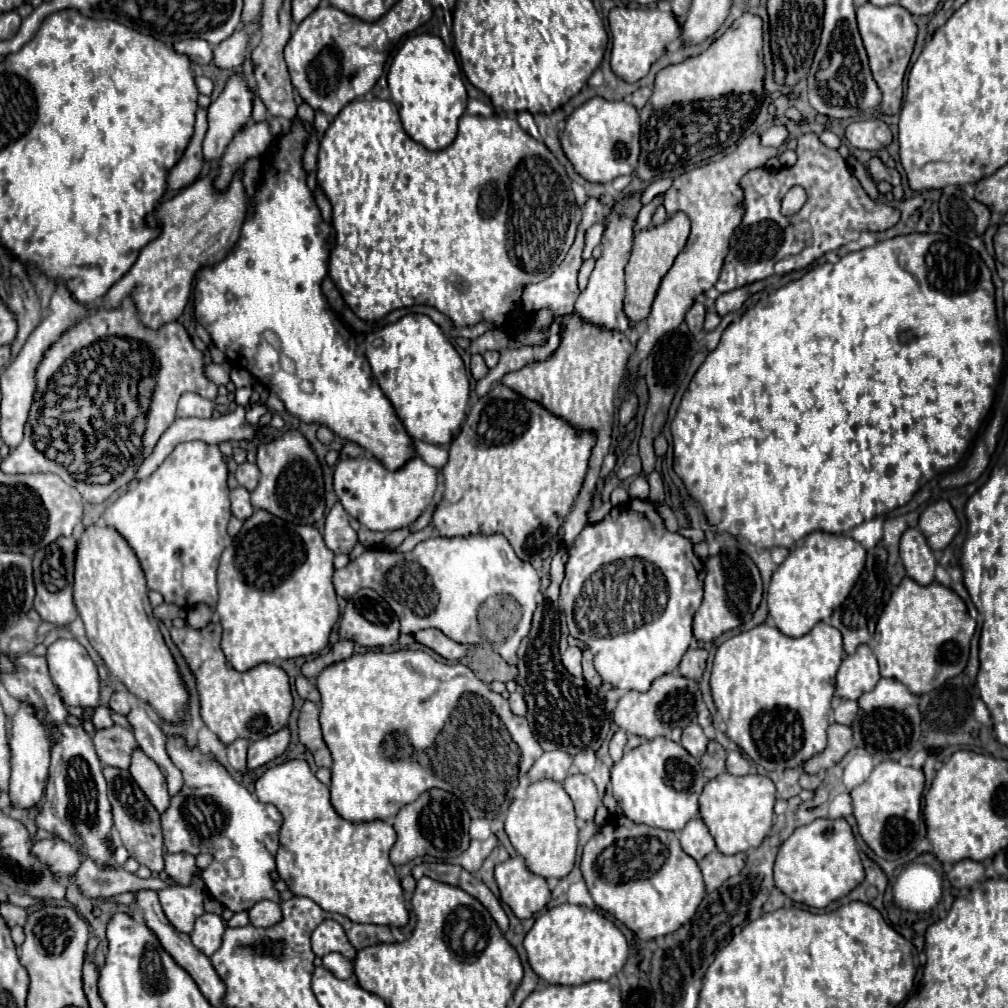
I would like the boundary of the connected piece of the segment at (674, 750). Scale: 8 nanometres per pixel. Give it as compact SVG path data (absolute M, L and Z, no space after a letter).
M658 736L656 740L642 740L642 744L622 756L620 762L612 768L612 794L622 808L624 816L628 816L636 824L646 824L652 828L680 832L684 824L698 818L698 796L704 788L706 780L702 768L694 756L690 756L680 744Z

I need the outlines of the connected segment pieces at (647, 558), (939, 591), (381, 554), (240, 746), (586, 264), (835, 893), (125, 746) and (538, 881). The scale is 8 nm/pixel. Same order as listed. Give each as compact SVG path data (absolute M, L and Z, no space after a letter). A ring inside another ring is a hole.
M632 498L620 506L614 506L610 510L610 514L596 522L596 524L588 524L580 536L576 538L574 546L572 546L572 552L570 552L570 558L566 562L566 578L562 582L562 588L560 588L560 606L564 606L564 614L566 614L566 622L568 622L568 630L574 638L582 640L594 654L594 666L598 670L598 674L602 676L604 682L612 684L614 688L620 688L620 690L638 690L638 692L646 692L652 682L664 674L672 674L684 652L689 649L692 641L694 640L692 622L696 610L700 608L702 604L702 592L704 592L704 564L702 560L698 560L698 556L694 554L692 550L692 542L686 540L684 536L680 534L672 534L664 528L664 522L660 518L660 514L656 512L654 504L648 502L648 500L638 500L638 498Z
M906 576L886 604L870 648L878 658L882 678L898 680L912 694L922 696L966 668L974 630L976 622L968 616L966 604L954 590L938 582L920 586Z
M502 534L468 538L436 536L416 544L408 554L394 554L382 548L366 550L334 574L334 588L342 598L354 596L360 588L380 592L396 612L402 634L438 628L458 644L484 644L486 640L492 646L504 642L518 622L514 616L518 618L520 608L522 616L516 634L518 640L522 640L530 632L536 594L540 590L540 578L532 564L518 560L510 542ZM512 596L520 596L520 600L514 600Z
M234 740L230 746L226 746L228 766L240 776L246 774L246 750L248 750L248 740Z
M591 257L583 262L583 265L578 273L578 285L587 285L589 277L595 267L596 260Z
M814 820L796 828L780 846L774 864L774 882L792 902L810 908L826 908L852 892L864 880L864 868L858 856L854 834L846 820Z
M114 724L110 728L98 730L92 740L104 766L128 768L132 748L136 748L136 740L128 728Z
M520 856L498 864L494 868L494 878L498 882L502 902L508 904L520 920L532 918L550 900L546 880L528 872Z

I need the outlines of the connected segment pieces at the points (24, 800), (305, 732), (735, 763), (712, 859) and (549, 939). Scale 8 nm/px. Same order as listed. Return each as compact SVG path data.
M20 702L18 712L12 716L12 734L8 738L10 746L10 766L12 766L12 778L10 778L10 796L12 806L20 808L32 808L44 794L48 768L50 768L50 754L54 744L60 740L60 728L54 722L44 722L36 716L36 708L28 702Z
M304 702L298 716L298 738L312 752L316 766L330 768L330 752L322 740L318 724L318 706L314 702Z
M730 752L726 758L726 770L734 776L746 776L750 772L750 762L740 752Z
M714 850L708 854L700 864L706 892L714 892L716 888L722 886L722 882L730 876L736 876L744 866L746 866L746 854L736 854L736 856L724 856L722 852Z
M560 904L546 910L524 938L528 964L546 984L586 984L588 980L610 980L626 958L628 944L624 934L602 912L586 906Z

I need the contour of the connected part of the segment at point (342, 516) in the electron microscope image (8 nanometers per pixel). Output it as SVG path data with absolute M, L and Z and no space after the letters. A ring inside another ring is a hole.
M336 502L326 514L324 542L334 554L350 554L358 542L356 532L348 522L348 514L340 502Z

